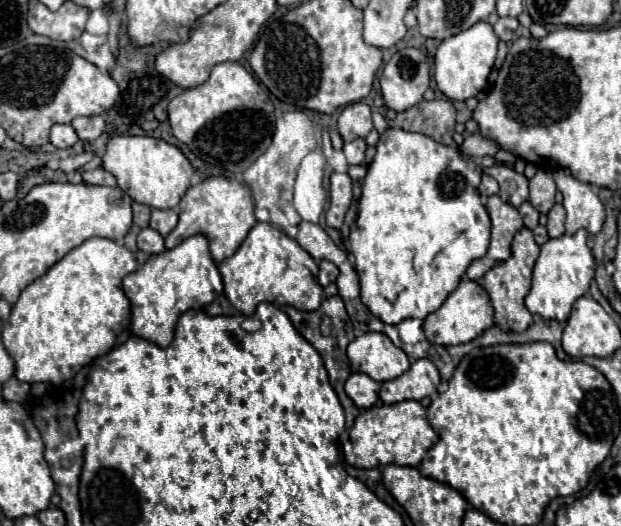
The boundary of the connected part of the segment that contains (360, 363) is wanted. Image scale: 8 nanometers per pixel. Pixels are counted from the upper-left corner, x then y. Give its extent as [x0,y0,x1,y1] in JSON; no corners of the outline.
[347,333,409,383]

